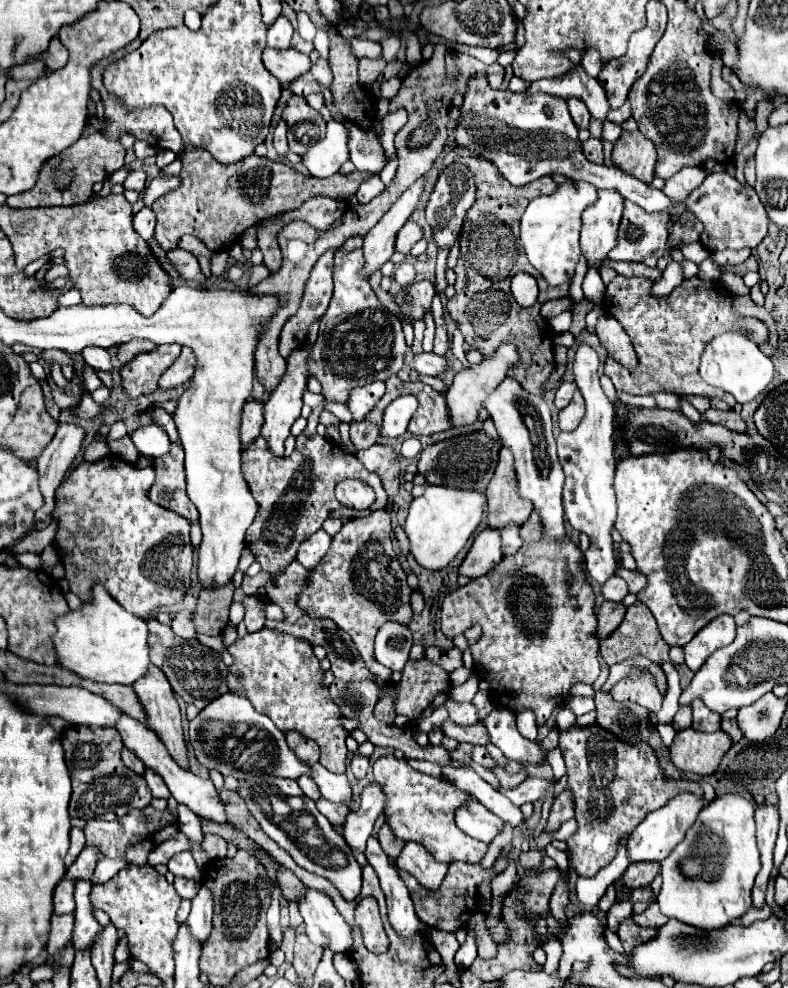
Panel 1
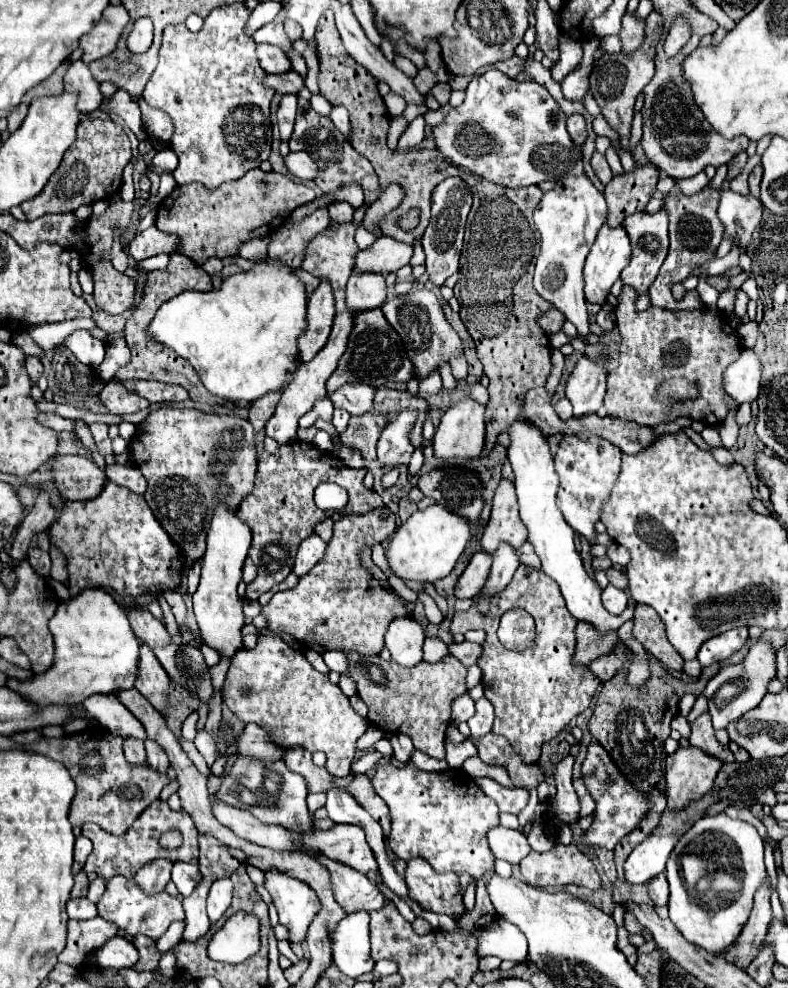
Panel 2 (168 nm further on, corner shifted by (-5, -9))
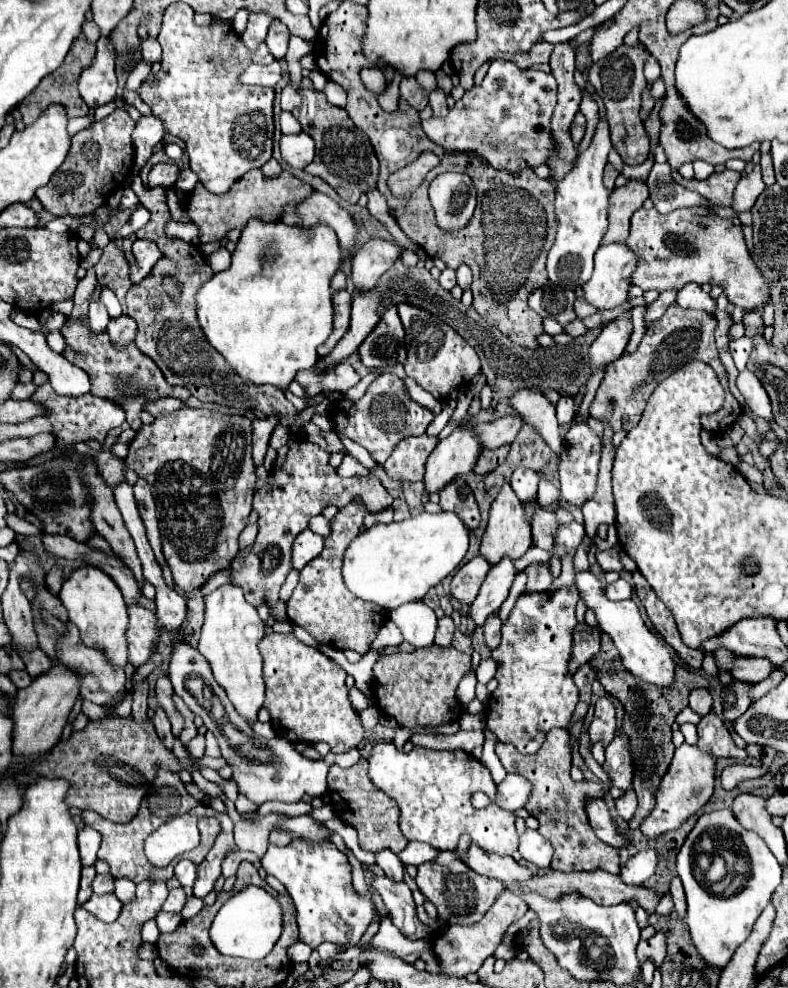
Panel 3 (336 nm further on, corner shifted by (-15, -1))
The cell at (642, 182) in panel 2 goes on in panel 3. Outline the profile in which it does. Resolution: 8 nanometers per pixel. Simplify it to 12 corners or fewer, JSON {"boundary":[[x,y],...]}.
{"boundary":[[643,180],[611,192],[607,242],[625,242],[629,220],[649,198]]}

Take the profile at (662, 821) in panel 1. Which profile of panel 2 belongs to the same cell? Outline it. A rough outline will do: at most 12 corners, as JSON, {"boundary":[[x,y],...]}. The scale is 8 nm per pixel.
{"boundary":[[675,834],[647,836],[625,862],[627,884],[665,870]]}

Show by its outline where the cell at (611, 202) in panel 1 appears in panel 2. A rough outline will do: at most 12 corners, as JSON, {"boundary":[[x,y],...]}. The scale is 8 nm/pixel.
{"boundary":[[603,228],[585,262],[585,298],[605,304],[629,264],[625,230]]}

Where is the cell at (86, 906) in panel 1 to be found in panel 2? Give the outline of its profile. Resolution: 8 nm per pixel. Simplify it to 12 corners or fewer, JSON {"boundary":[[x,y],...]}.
{"boundary":[[123,936],[93,952],[93,962],[115,970],[133,968],[137,948]]}

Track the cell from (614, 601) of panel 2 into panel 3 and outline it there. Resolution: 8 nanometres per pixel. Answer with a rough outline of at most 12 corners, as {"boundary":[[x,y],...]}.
{"boundary":[[619,578],[607,584],[607,598],[627,600],[633,596],[633,586]]}

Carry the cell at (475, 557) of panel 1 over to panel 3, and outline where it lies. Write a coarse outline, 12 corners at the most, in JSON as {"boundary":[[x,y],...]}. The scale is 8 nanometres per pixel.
{"boundary":[[481,554],[451,580],[451,596],[471,604],[491,564]]}

